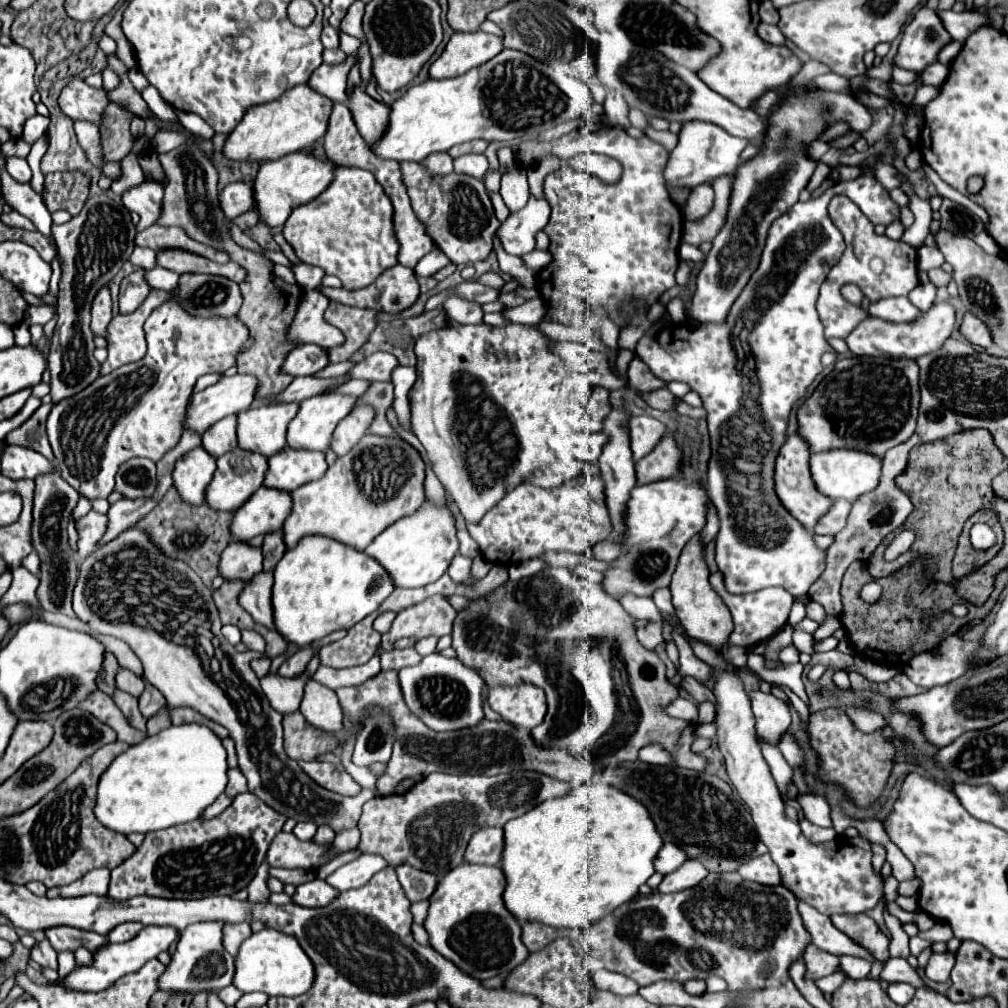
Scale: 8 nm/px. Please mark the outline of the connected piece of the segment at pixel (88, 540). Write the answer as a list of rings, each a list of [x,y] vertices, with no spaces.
[[[94,509],[80,517],[76,521],[76,531],[78,531],[78,555],[80,559],[86,559],[92,551],[96,551],[98,539],[106,533],[106,515],[96,513]]]

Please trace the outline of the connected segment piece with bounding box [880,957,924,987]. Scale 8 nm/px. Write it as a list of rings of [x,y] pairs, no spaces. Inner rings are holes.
[[[890,957],[890,959],[884,963],[884,969],[882,969],[880,979],[888,981],[888,983],[906,981],[906,983],[912,983],[914,987],[924,985],[924,981],[918,977],[916,969],[912,969],[912,967],[908,965],[908,961],[902,959],[902,957]]]

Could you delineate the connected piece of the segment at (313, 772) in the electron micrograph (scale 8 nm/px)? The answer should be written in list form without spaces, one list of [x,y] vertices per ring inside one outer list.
[[[300,761],[298,763],[302,767],[302,771],[316,781],[318,785],[322,785],[328,791],[340,793],[340,795],[358,795],[360,793],[360,785],[338,765],[334,763],[318,763],[318,761]]]

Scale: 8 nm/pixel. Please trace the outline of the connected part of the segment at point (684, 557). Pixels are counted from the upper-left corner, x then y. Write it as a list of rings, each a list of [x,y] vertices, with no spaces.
[[[696,535],[684,547],[678,567],[672,575],[670,591],[672,591],[672,605],[676,609],[678,621],[682,623],[686,635],[704,643],[720,659],[726,661],[724,653],[728,649],[728,637],[732,633],[732,615],[730,615],[730,611],[726,611],[726,605],[722,603],[722,599],[714,593],[714,589],[708,583],[708,567],[704,563],[704,547],[700,543],[700,535]]]

